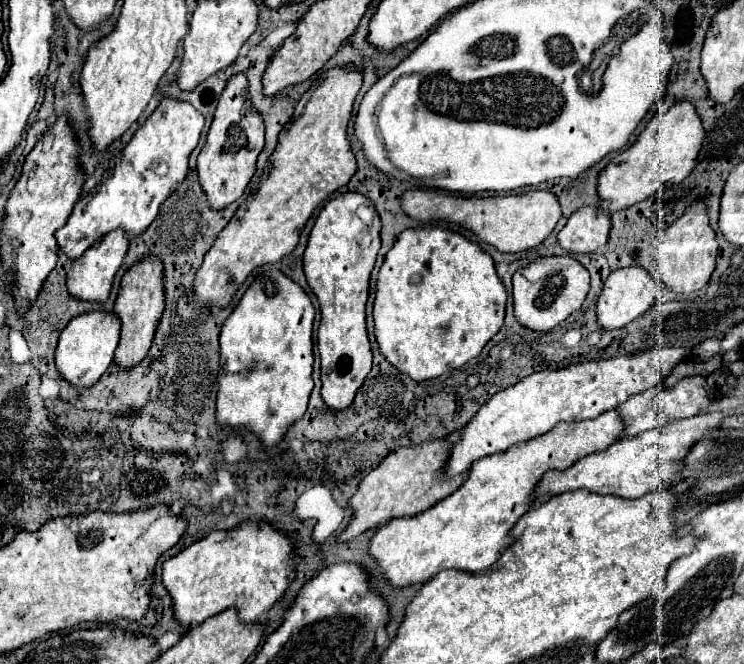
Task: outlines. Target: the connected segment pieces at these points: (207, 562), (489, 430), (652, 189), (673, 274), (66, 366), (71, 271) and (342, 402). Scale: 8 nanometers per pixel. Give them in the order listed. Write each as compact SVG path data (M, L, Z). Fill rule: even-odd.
M250 520L228 532L212 532L172 556L162 564L162 584L172 598L174 620L182 626L194 626L228 608L238 610L240 622L262 620L288 588L290 570L298 562L292 546L288 534Z
M652 348L644 354L636 354L636 358L610 358L598 362L574 364L564 370L544 370L536 372L514 386L494 394L466 424L460 432L458 442L454 442L454 450L448 460L442 464L440 476L452 478L470 468L476 460L492 454L506 452L508 448L534 440L546 432L550 432L560 422L582 422L590 418L598 418L600 414L614 410L628 396L638 394L640 390L648 390L662 382L672 368L688 356L688 350L682 348Z
M690 102L674 104L664 114L658 114L638 134L636 142L612 158L612 162L598 176L598 196L608 202L608 212L626 210L638 202L648 200L666 184L680 184L694 168L696 156L704 140L702 122Z
M694 204L684 212L682 218L670 224L664 234L654 240L654 262L658 264L662 282L668 290L676 294L692 294L710 282L710 276L716 268L716 250L718 242L714 230L708 224L706 206Z
M86 312L82 316L76 316L62 330L58 346L56 346L54 364L56 364L58 374L76 388L94 386L114 360L114 352L118 346L118 334L120 334L120 322L114 314Z
M112 232L106 234L102 238L100 244L88 248L82 258L78 258L76 262L72 262L68 266L68 274L66 274L66 286L72 298L76 300L86 300L86 302L100 302L104 304L110 296L110 288L114 282L114 276L118 272L118 268L122 266L122 260L128 252L128 236L124 232Z
M346 192L346 194L338 194L336 198L328 200L316 222L314 228L310 232L308 238L308 246L304 252L304 274L308 280L308 286L312 288L312 292L318 298L318 306L320 306L320 326L318 326L318 350L322 356L322 400L328 408L332 410L348 410L354 402L354 396L358 392L358 388L364 384L366 376L370 374L372 368L372 352L370 352L370 342L368 342L368 334L366 334L366 300L368 300L368 280L370 280L370 272L374 268L376 262L376 254L380 250L380 224L372 224L372 240L368 246L362 246L358 242L358 236L362 234L362 230L366 228L360 218L356 216L356 208L366 204L368 200L358 194L358 192Z

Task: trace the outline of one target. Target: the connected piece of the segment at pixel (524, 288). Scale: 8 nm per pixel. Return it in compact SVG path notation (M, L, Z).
M570 256L538 258L530 266L518 270L512 278L512 298L516 320L534 332L548 332L570 314L574 314L590 290L588 270Z

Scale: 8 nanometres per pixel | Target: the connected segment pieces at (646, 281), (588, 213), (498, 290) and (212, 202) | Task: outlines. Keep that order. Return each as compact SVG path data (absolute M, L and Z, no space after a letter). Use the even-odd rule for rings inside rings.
M630 266L630 268L614 270L606 278L602 294L600 294L598 302L596 302L596 322L602 326L602 330L622 328L628 322L642 316L654 304L656 298L658 298L658 282L644 268Z
M598 206L578 208L558 232L558 244L572 254L592 254L604 250L608 242L610 220Z
M440 226L404 230L386 254L376 280L374 332L382 356L392 366L412 366L412 380L424 382L464 366L476 358L504 322L506 290L498 280L492 258L458 232Z
M244 74L232 76L220 96L206 144L198 154L198 180L212 210L224 210L228 204L238 200L256 172L256 158L264 148L264 122L254 112L256 110L248 102Z

